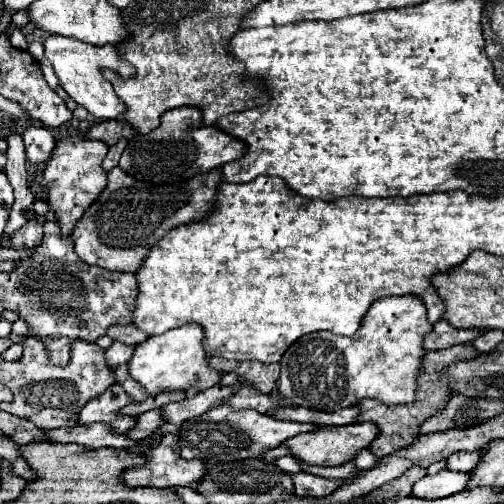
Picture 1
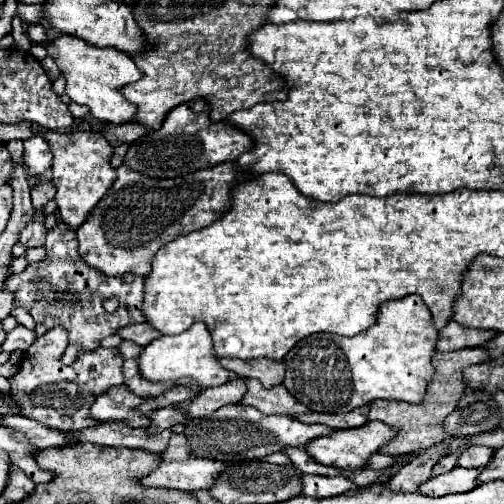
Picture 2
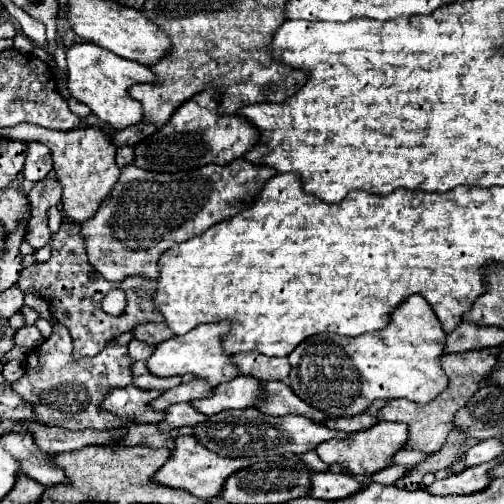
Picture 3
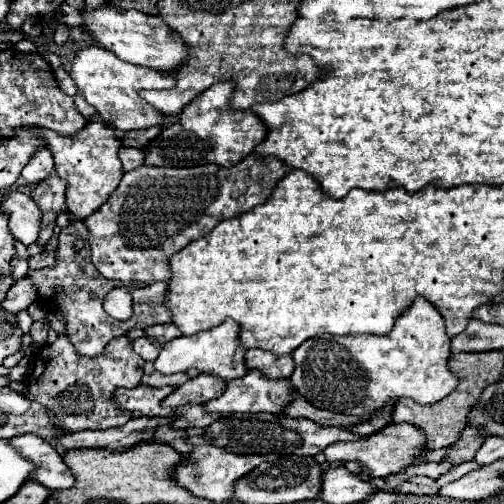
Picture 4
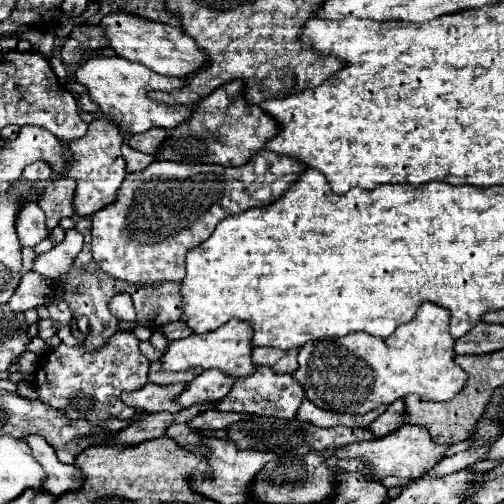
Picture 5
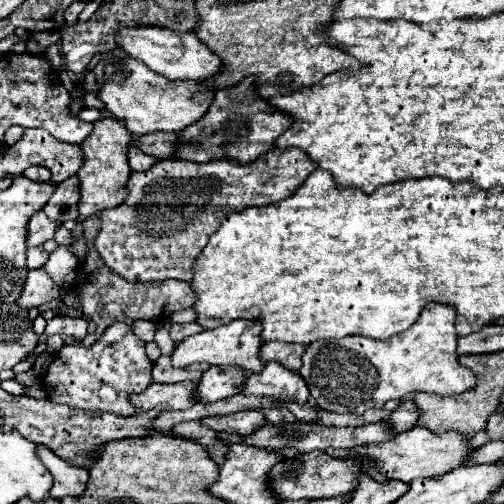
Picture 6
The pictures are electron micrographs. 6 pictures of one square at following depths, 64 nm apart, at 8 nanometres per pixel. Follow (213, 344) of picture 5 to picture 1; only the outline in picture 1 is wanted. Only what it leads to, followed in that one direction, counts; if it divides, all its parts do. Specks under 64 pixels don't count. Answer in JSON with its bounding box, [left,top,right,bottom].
[128,324,220,394]

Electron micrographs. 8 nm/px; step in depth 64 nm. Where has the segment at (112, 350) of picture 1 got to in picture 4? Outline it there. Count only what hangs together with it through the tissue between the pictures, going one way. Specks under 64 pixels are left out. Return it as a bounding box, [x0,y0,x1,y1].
[132,338,160,360]

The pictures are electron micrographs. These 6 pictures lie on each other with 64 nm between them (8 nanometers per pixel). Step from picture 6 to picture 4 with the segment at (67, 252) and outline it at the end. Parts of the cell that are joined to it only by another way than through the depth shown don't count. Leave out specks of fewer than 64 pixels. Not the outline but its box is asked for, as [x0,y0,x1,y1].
[28,252,56,268]

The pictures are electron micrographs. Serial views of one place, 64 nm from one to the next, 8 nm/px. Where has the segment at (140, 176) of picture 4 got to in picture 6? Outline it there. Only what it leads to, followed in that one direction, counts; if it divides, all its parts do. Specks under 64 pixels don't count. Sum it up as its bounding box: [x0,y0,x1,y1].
[94,148,316,282]

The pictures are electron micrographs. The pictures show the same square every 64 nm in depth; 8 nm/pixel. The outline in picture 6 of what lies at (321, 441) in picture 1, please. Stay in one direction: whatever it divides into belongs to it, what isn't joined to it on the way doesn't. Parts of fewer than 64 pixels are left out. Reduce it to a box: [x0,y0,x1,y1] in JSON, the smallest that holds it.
[366,426,470,482]

